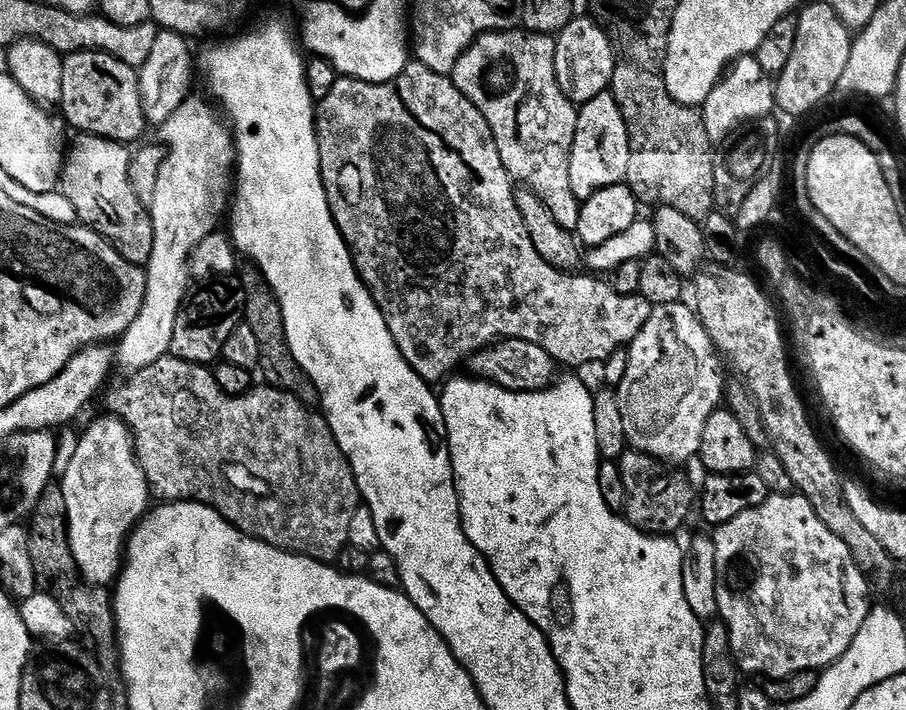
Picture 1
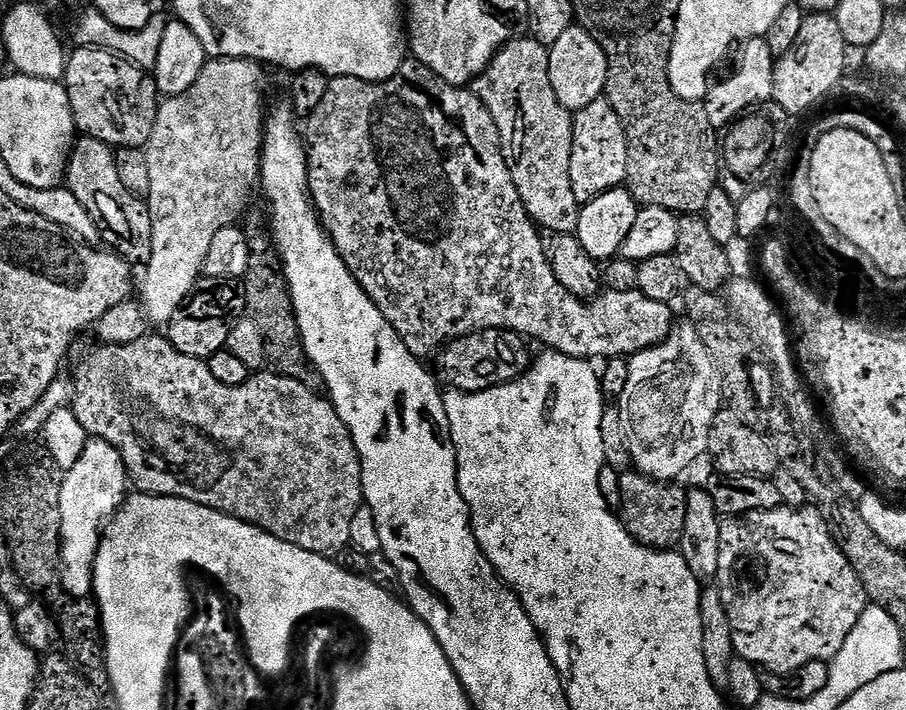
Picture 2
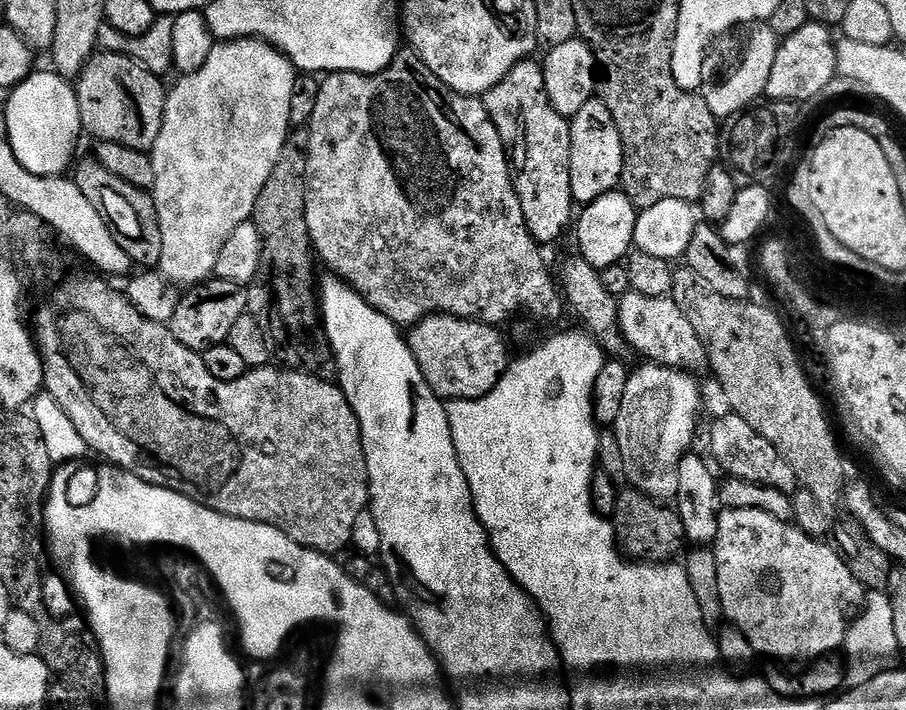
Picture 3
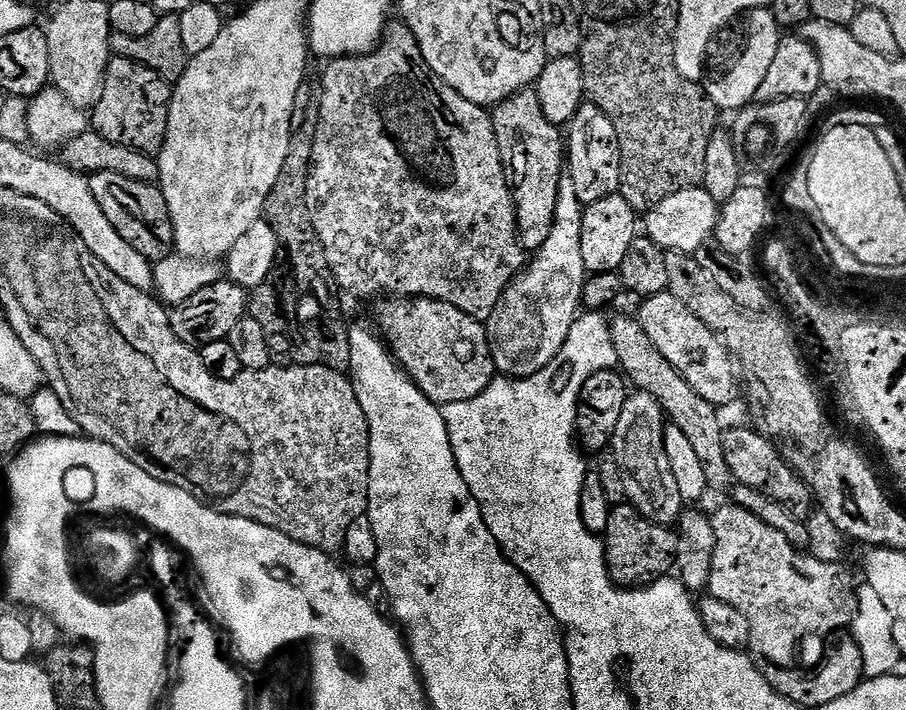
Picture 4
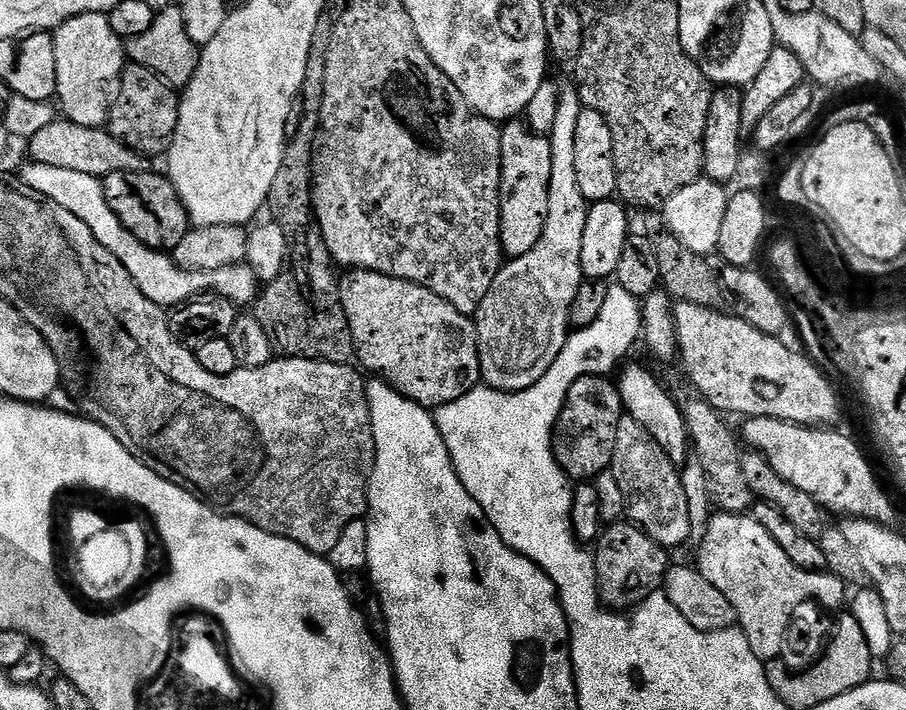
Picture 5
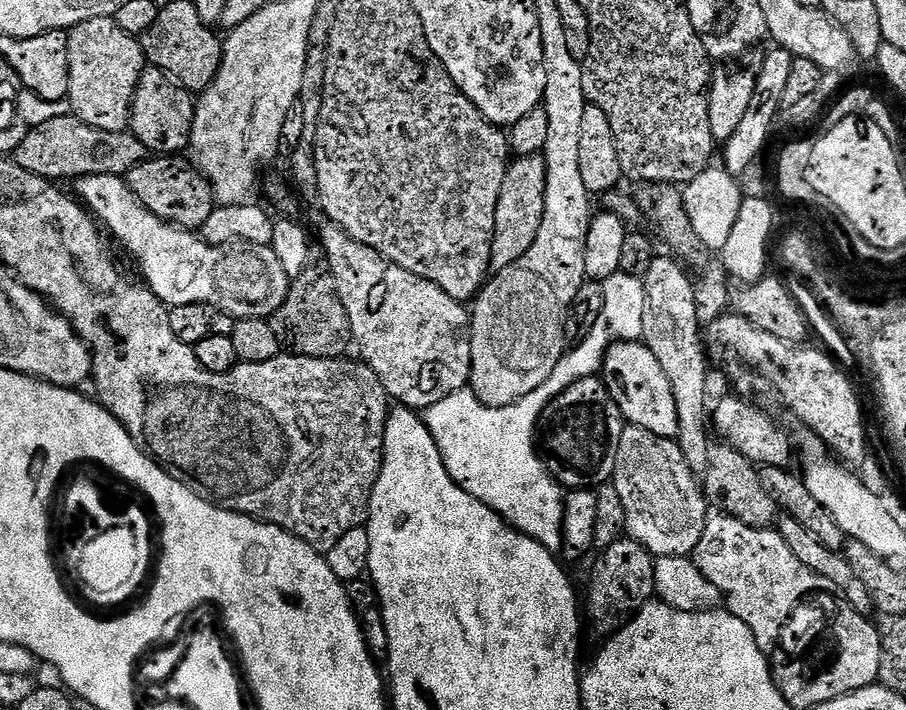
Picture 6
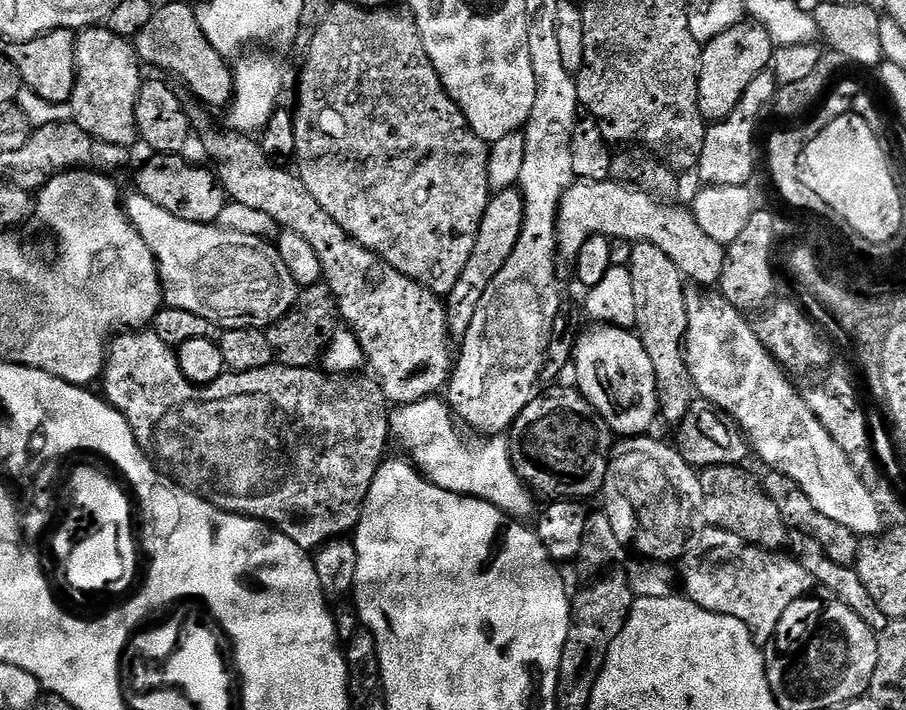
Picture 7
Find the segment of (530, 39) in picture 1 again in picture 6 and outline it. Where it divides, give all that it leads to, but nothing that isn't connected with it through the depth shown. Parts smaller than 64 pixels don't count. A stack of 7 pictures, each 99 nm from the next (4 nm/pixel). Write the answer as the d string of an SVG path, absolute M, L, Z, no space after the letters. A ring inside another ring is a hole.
M543 155L513 159L502 182L502 194L498 194L498 210L494 214L491 266L493 273L518 262L518 258L522 258L526 250L534 246L534 238L538 238L538 226L542 226L542 214L545 210L546 162Z

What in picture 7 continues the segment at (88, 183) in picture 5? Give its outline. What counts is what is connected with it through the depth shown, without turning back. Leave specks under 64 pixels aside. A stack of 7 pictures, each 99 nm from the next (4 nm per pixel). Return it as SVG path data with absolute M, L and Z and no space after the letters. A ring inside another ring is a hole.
M133 194L129 200L127 197L126 211L128 221L140 231L156 255L167 307L190 310L190 314L198 314L224 330L267 330L296 305L296 279L271 239L240 234L238 230L226 230L216 224L186 222L139 194Z

